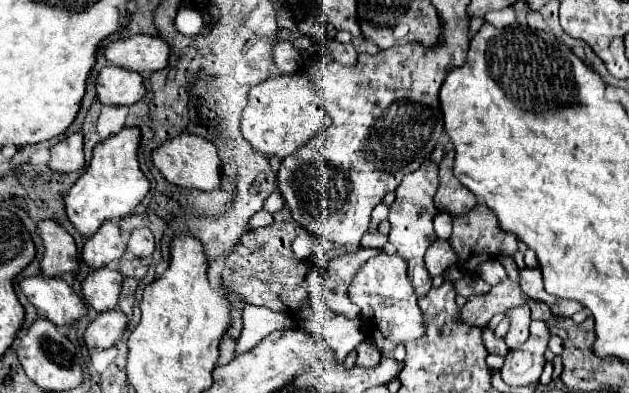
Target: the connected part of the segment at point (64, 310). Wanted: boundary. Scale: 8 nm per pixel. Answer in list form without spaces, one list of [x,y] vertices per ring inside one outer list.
[[[40,273],[36,277],[22,279],[20,289],[28,301],[54,325],[74,323],[88,311],[82,299],[62,277],[44,277]]]

